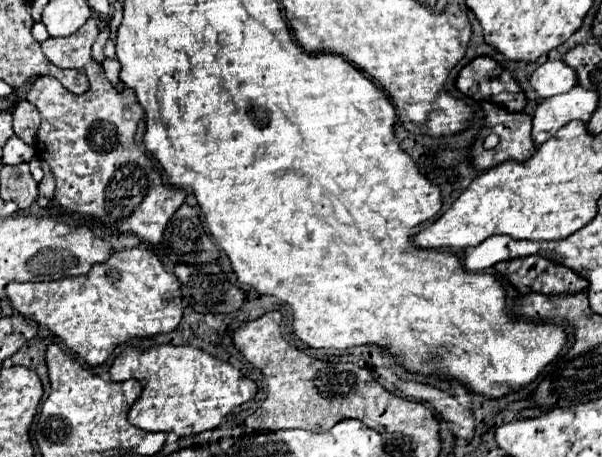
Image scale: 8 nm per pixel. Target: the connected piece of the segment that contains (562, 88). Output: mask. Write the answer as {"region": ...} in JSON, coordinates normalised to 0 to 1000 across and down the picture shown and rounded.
{"region":[[[910,133],[884,160],[880,186],[900,217],[910,217],[947,199],[957,186],[957,160],[934,133]]]}

